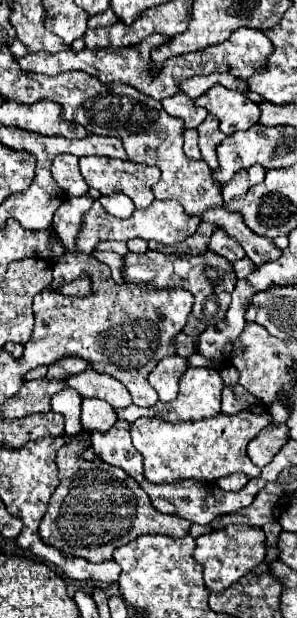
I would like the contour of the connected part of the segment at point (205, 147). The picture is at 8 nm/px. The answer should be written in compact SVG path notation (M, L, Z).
M210 114L200 126L198 126L198 134L200 134L200 152L202 152L202 160L210 166L212 172L218 170L218 156L216 156L216 146L226 138L224 132L218 128L216 118Z

